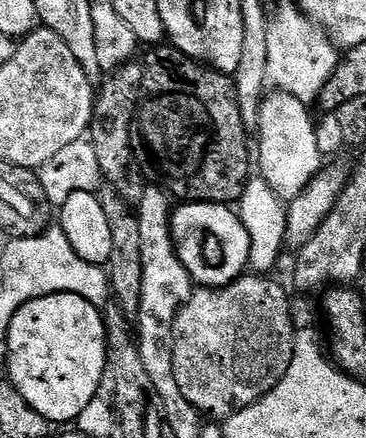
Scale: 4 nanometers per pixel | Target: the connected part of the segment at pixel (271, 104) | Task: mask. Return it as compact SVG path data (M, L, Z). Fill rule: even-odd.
M270 92L263 97L259 108L256 129L256 166L260 177L283 200L294 199L308 188L324 166L324 157L317 143L316 122L310 119L307 103L300 102L291 94Z

